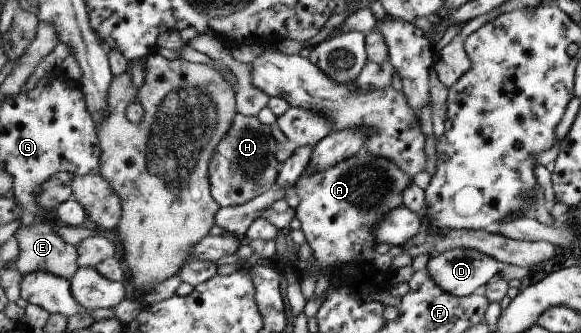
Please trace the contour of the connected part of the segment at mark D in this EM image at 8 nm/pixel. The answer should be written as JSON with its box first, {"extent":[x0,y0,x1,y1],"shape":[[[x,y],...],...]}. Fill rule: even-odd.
{"extent":[427,248,499,297],"shape":[[[456,248],[431,257],[427,266],[431,278],[443,290],[464,297],[480,292],[499,272],[498,260],[479,250]]]}

